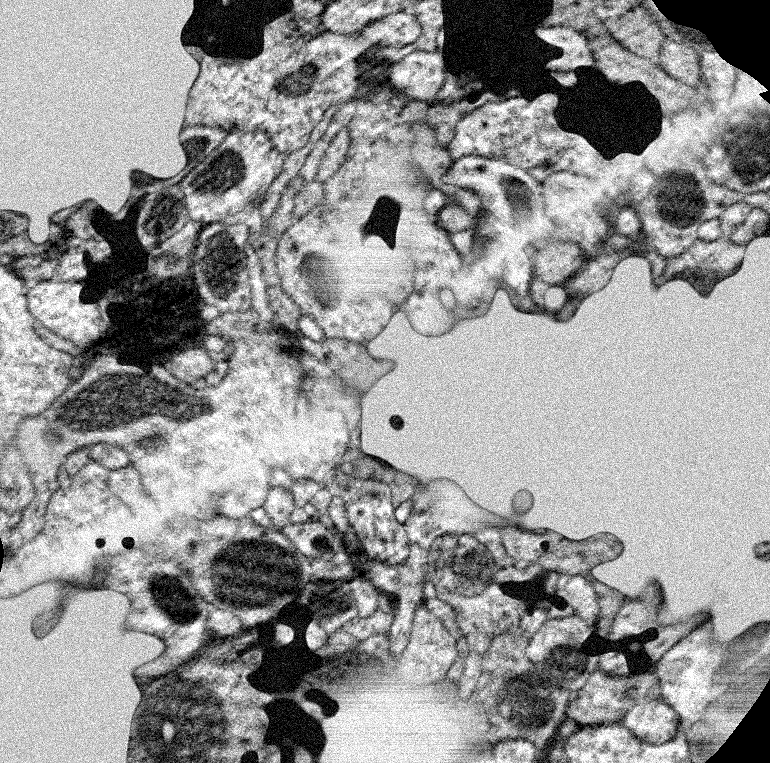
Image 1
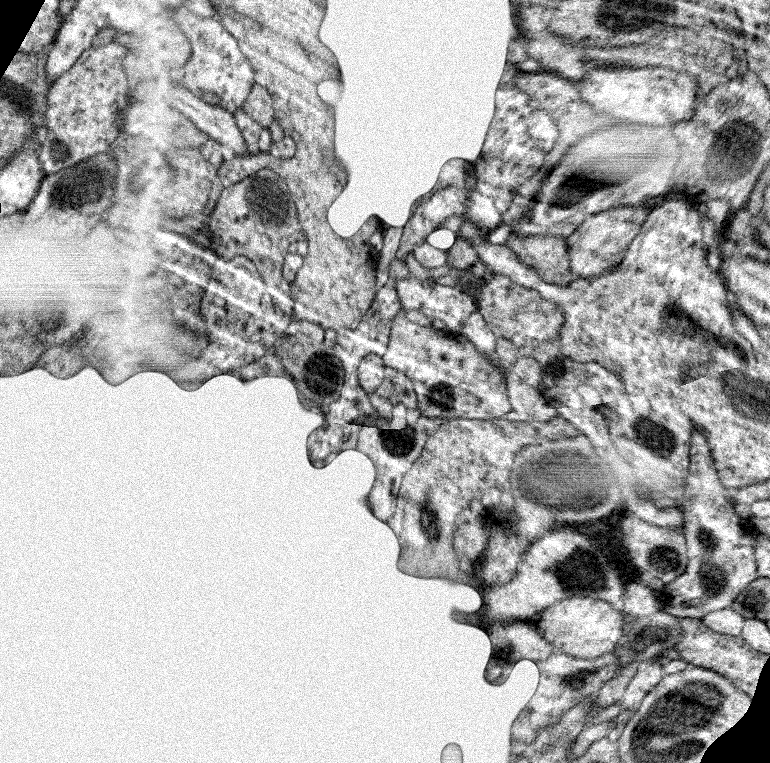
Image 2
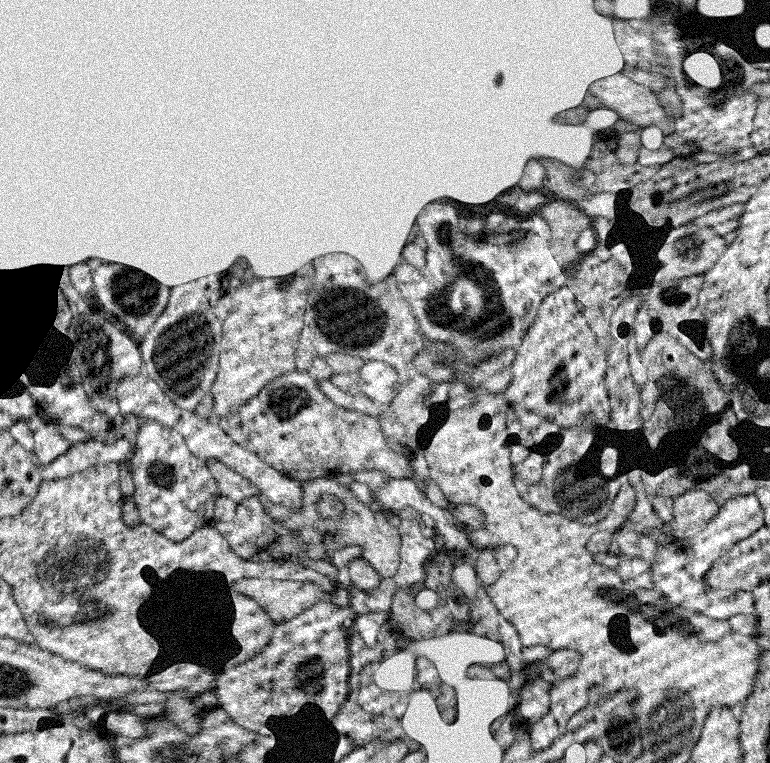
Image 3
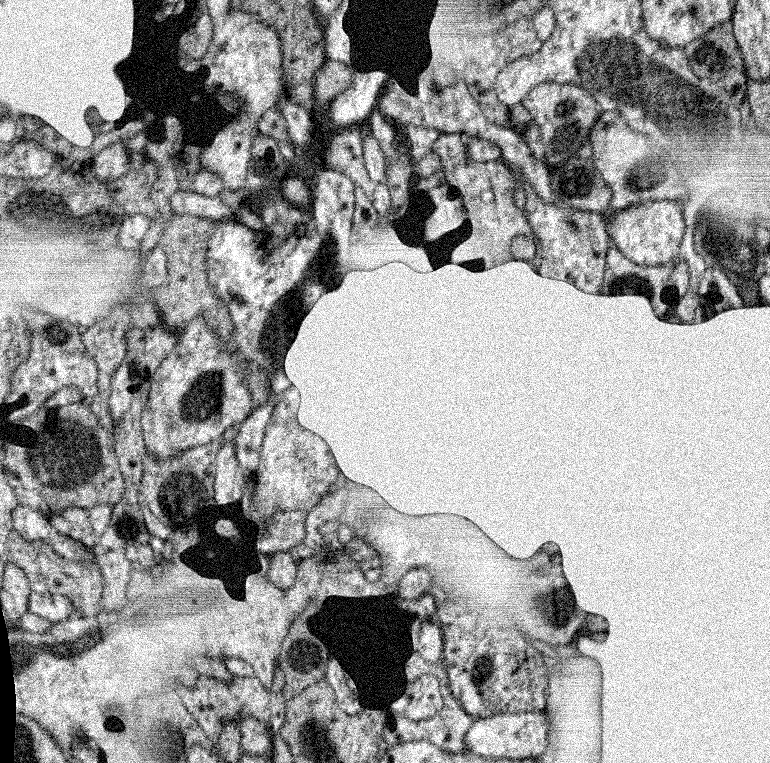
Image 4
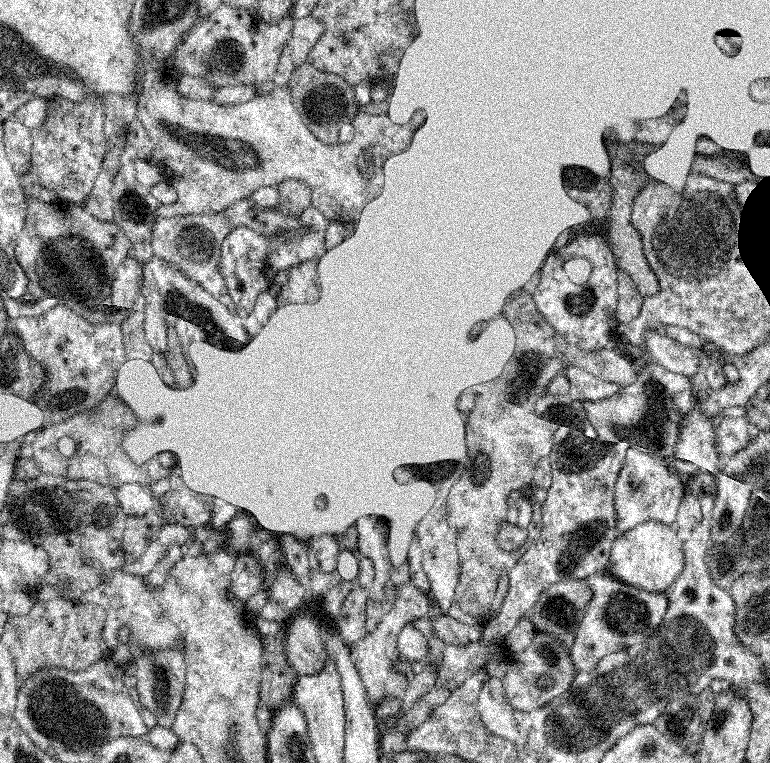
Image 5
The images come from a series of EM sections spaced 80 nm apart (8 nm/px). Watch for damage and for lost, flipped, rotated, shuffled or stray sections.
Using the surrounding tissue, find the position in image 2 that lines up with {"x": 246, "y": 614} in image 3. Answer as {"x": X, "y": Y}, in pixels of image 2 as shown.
{"x": 579, "y": 256}

